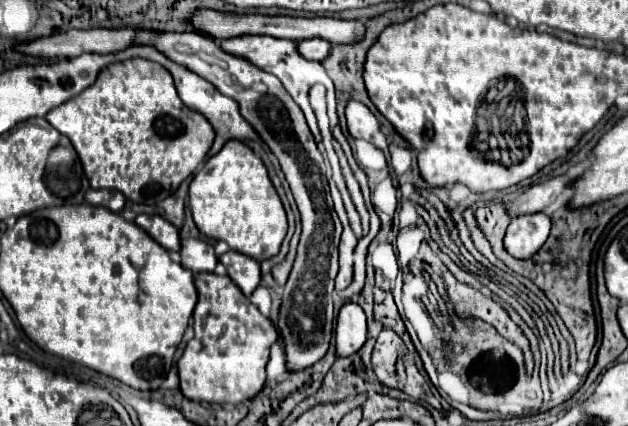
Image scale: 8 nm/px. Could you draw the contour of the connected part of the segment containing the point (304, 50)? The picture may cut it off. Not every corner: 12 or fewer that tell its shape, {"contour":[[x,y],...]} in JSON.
{"contour":[[325,39],[301,41],[301,55],[313,61],[329,57],[331,43]]}

